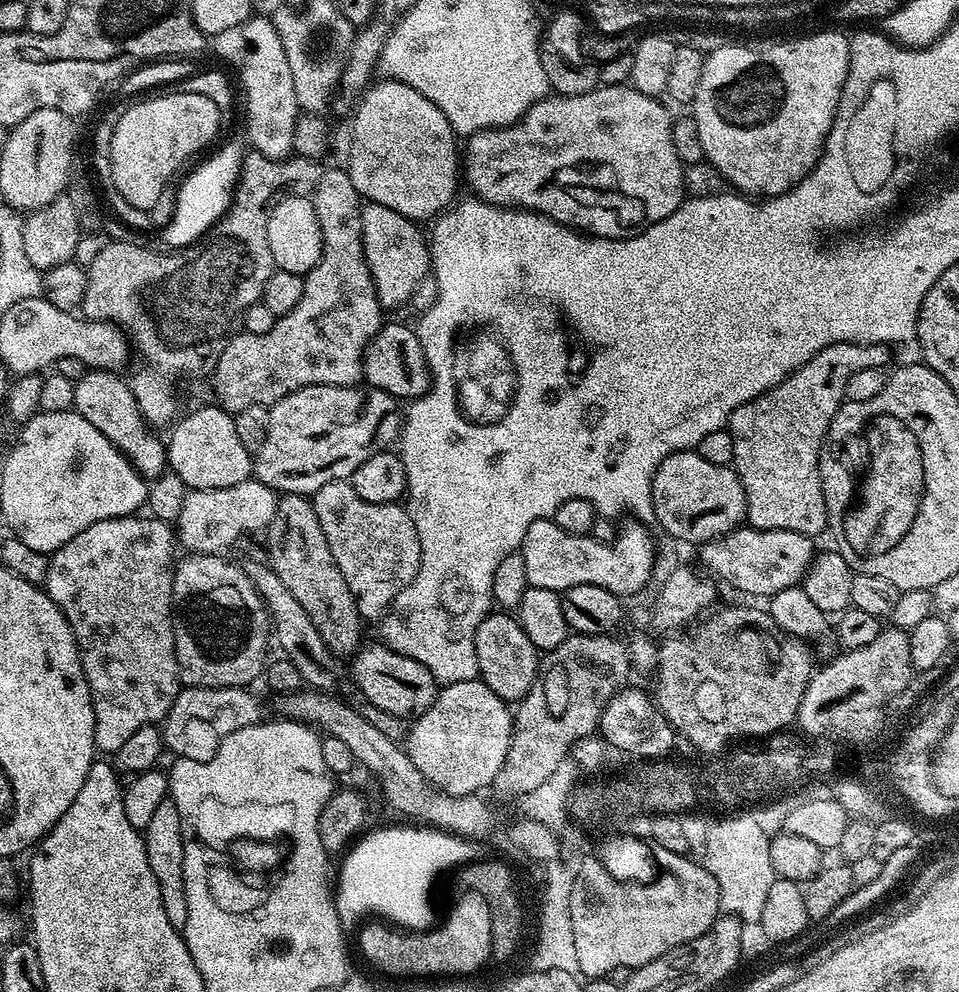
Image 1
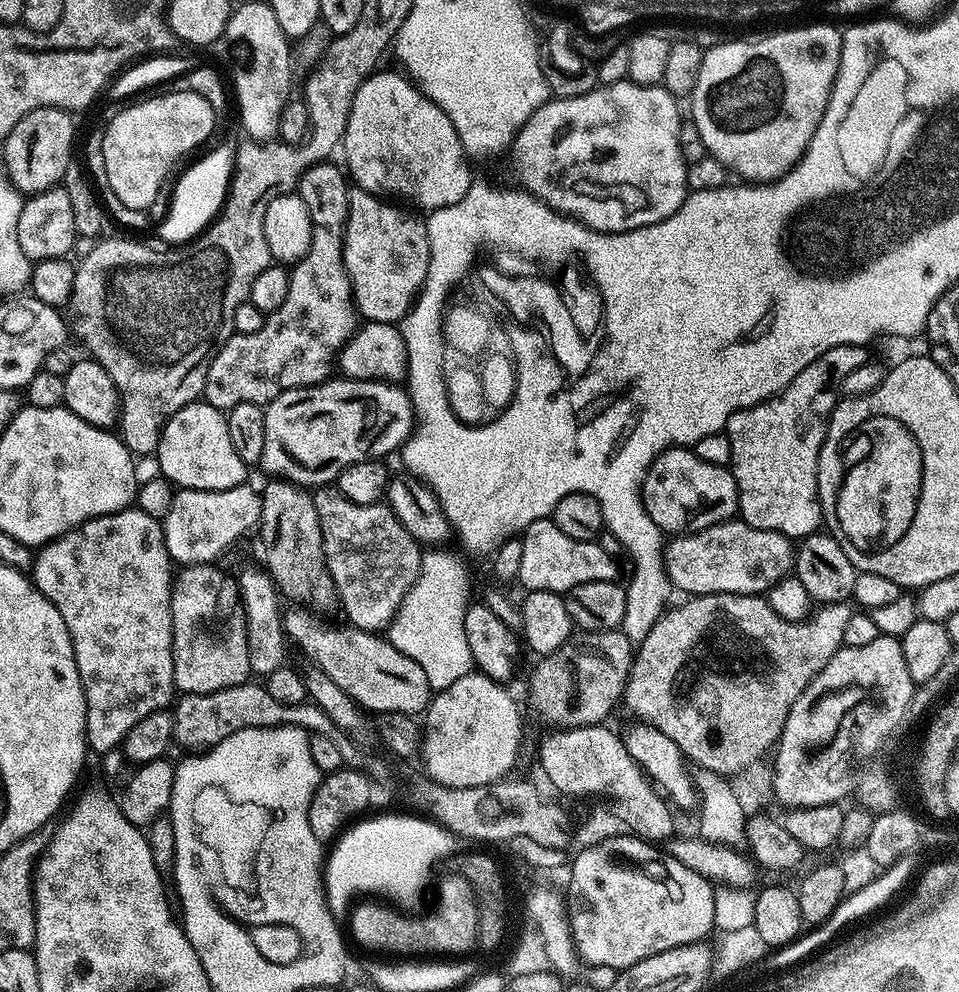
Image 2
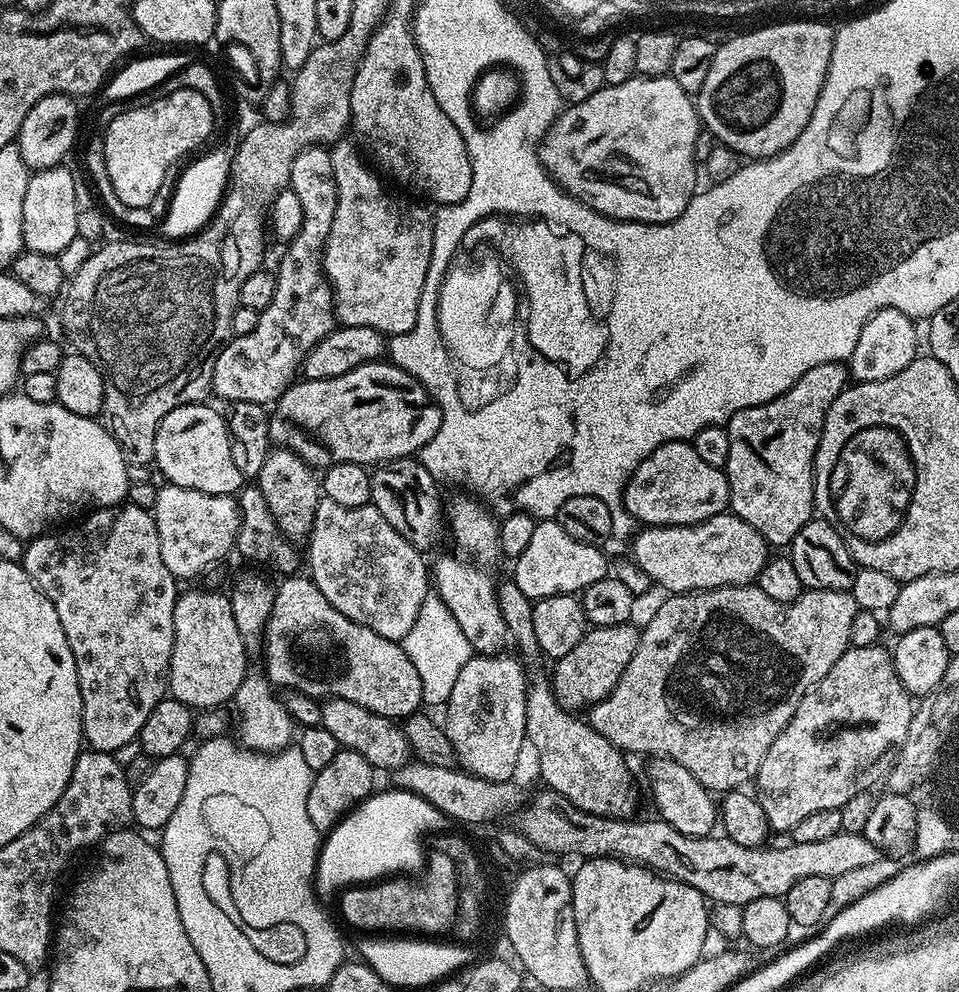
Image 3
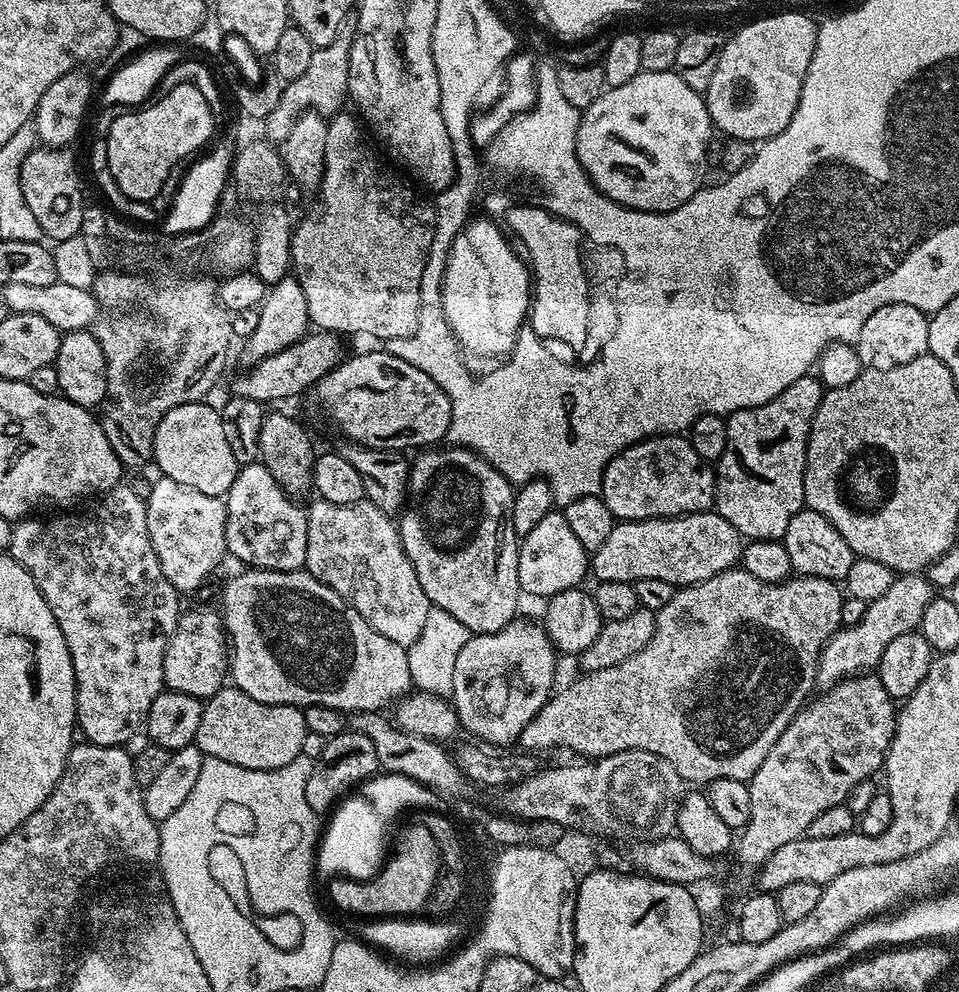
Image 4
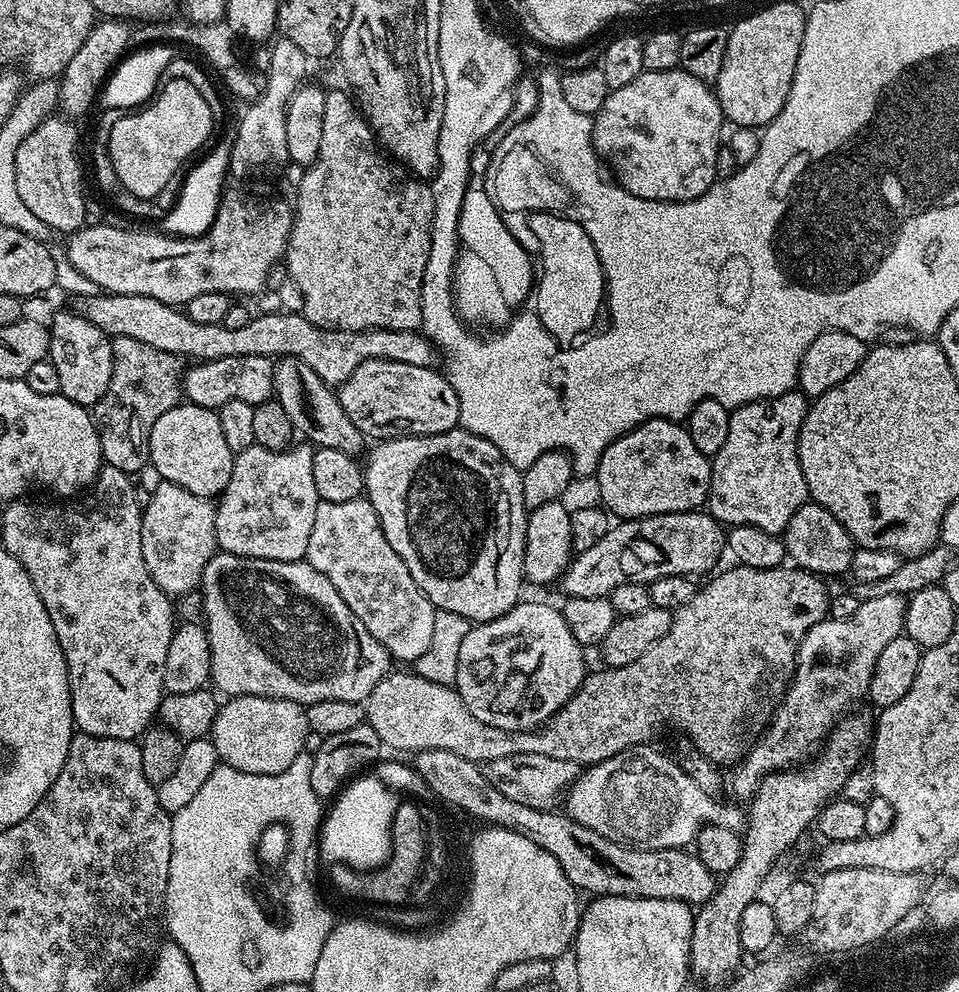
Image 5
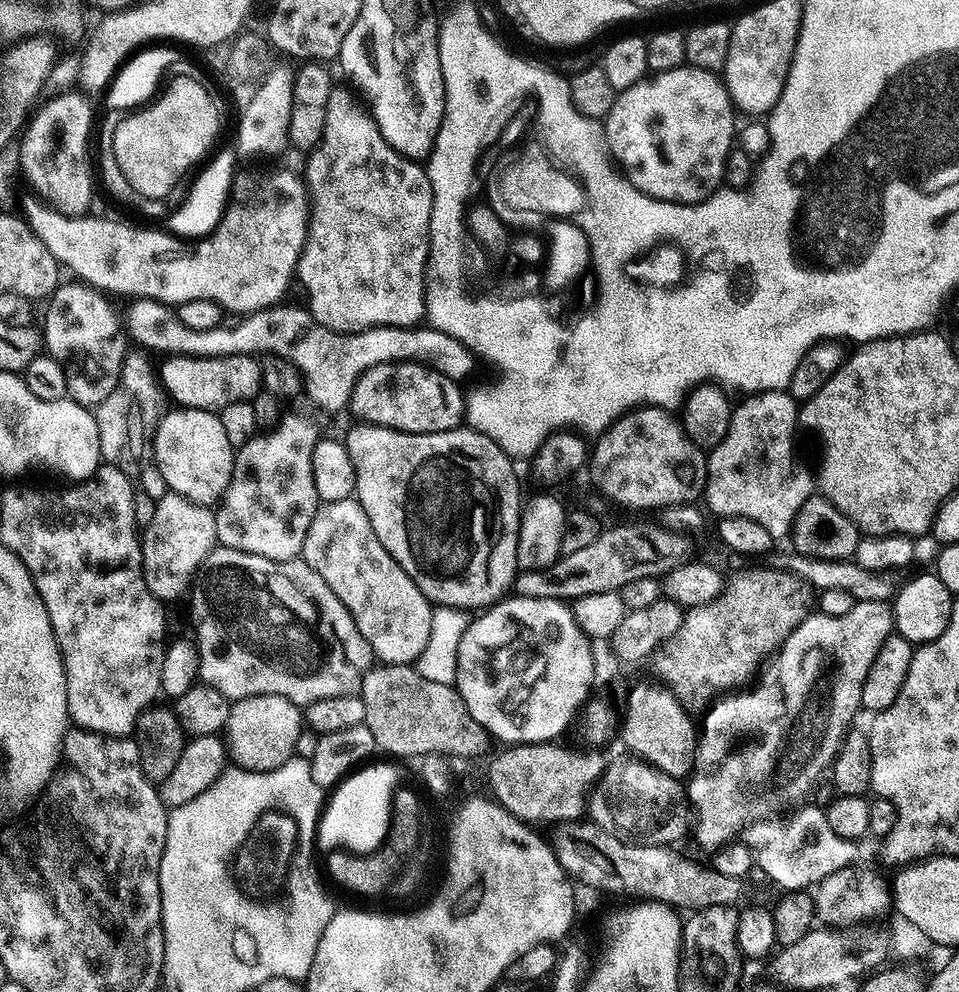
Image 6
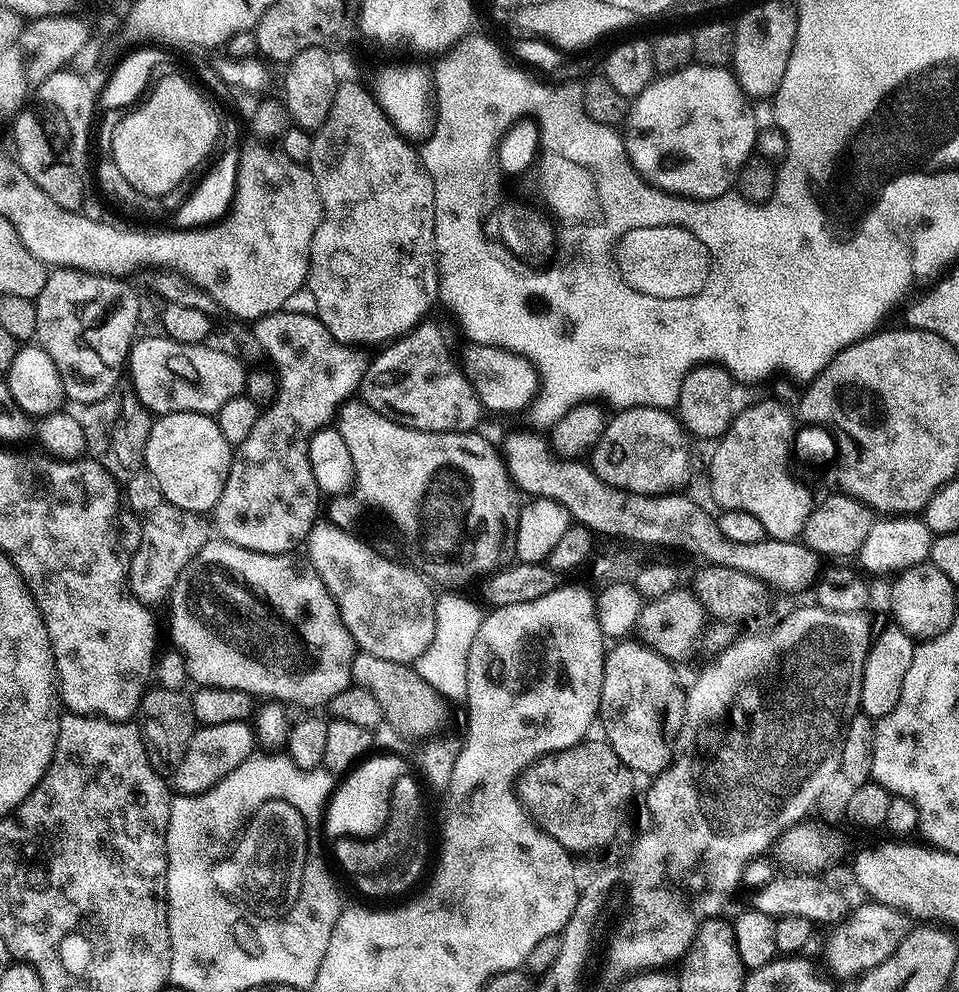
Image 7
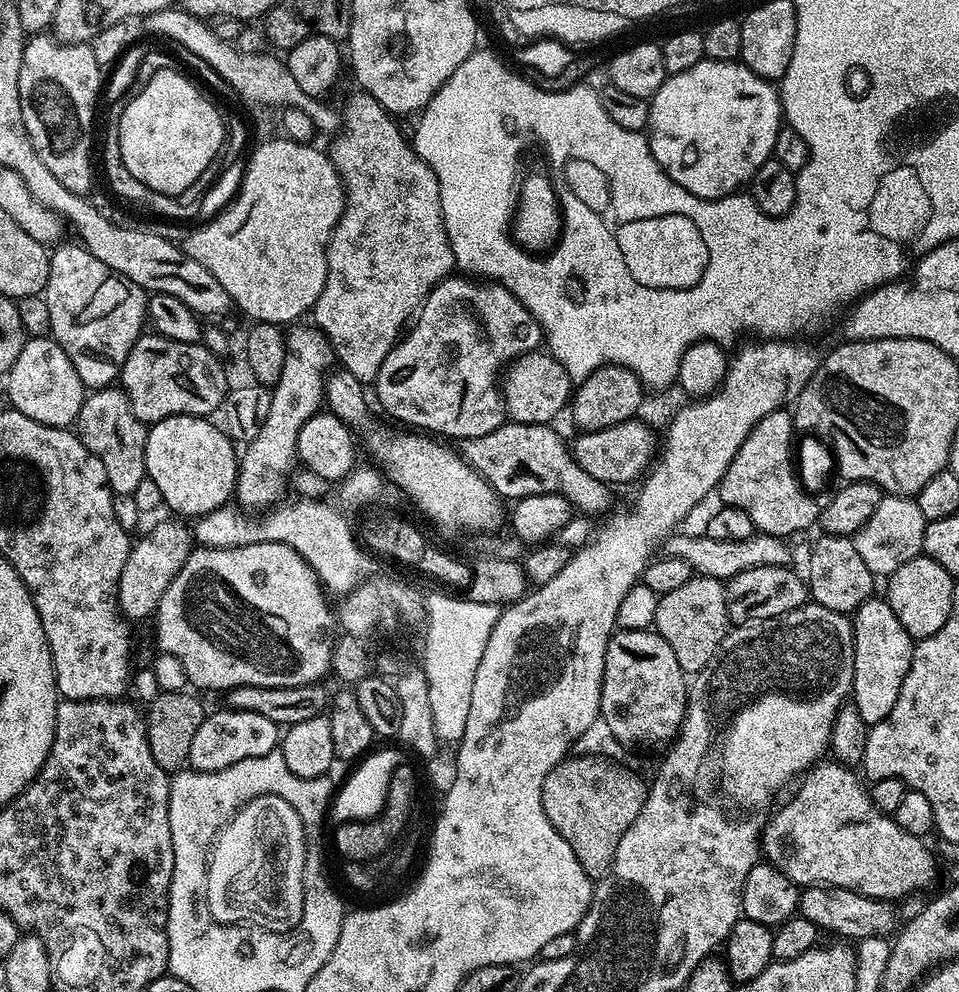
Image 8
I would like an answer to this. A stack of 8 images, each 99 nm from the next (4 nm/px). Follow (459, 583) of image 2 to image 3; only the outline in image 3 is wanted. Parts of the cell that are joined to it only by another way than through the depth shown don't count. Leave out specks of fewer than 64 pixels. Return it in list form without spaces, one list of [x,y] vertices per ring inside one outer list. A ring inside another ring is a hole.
[[[429,594],[424,599],[422,608],[418,610],[418,616],[414,618],[414,624],[404,635],[402,647],[410,662],[414,662],[418,678],[422,678],[424,700],[428,702],[437,700],[440,706],[447,705],[454,690],[454,682],[458,682],[462,666],[466,666],[466,662],[474,653],[470,642],[466,642],[466,634],[462,634],[462,626],[458,626],[454,614],[450,614],[446,602],[442,602],[440,596]]]

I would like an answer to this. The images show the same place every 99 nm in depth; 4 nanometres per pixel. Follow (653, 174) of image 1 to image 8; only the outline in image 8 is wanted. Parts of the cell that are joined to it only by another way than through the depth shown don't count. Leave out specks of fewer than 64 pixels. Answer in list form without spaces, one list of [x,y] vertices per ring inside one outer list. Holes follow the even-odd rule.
[[[699,60],[690,70],[671,73],[650,97],[646,137],[658,166],[678,186],[703,200],[720,200],[741,191],[762,166],[773,159],[773,140],[782,127],[780,93],[769,81],[754,74],[743,62]]]

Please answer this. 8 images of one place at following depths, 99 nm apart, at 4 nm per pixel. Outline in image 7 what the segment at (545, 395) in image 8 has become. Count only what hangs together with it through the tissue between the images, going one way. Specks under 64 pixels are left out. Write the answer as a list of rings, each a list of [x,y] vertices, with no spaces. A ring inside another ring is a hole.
[[[469,343],[462,355],[462,367],[480,399],[481,409],[492,412],[520,412],[531,409],[540,390],[540,375],[531,359],[505,348]]]

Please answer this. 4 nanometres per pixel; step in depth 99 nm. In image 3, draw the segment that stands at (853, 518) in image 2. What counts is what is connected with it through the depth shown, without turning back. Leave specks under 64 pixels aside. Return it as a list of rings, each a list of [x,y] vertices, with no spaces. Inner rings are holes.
[[[868,430],[868,432],[852,432],[840,446],[840,456],[836,456],[836,486],[832,486],[832,498],[822,500],[828,508],[834,508],[836,521],[833,526],[838,530],[845,546],[852,540],[860,540],[864,544],[882,544],[892,540],[908,520],[914,486],[918,482],[918,464],[912,450],[904,450],[900,438],[888,430]]]

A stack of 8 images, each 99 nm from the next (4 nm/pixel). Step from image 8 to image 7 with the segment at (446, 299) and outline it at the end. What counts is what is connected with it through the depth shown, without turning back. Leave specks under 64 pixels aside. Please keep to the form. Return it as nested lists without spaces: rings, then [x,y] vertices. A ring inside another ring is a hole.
[[[421,322],[411,332],[391,341],[373,360],[365,367],[364,381],[360,384],[358,392],[367,404],[378,414],[390,418],[407,428],[422,430],[423,432],[470,432],[477,426],[482,409],[480,399],[474,386],[468,380],[461,361],[452,357],[448,349],[448,340],[444,332],[436,324]]]

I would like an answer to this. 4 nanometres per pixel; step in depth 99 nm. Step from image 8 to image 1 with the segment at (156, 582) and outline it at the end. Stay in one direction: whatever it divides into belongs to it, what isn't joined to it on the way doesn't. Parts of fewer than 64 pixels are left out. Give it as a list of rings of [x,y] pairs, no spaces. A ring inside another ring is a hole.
[[[249,478],[229,488],[206,488],[187,493],[181,514],[174,528],[178,540],[188,547],[192,554],[216,554],[227,544],[235,542],[247,532],[267,529],[268,523],[276,513],[277,493],[268,488],[261,480]]]

